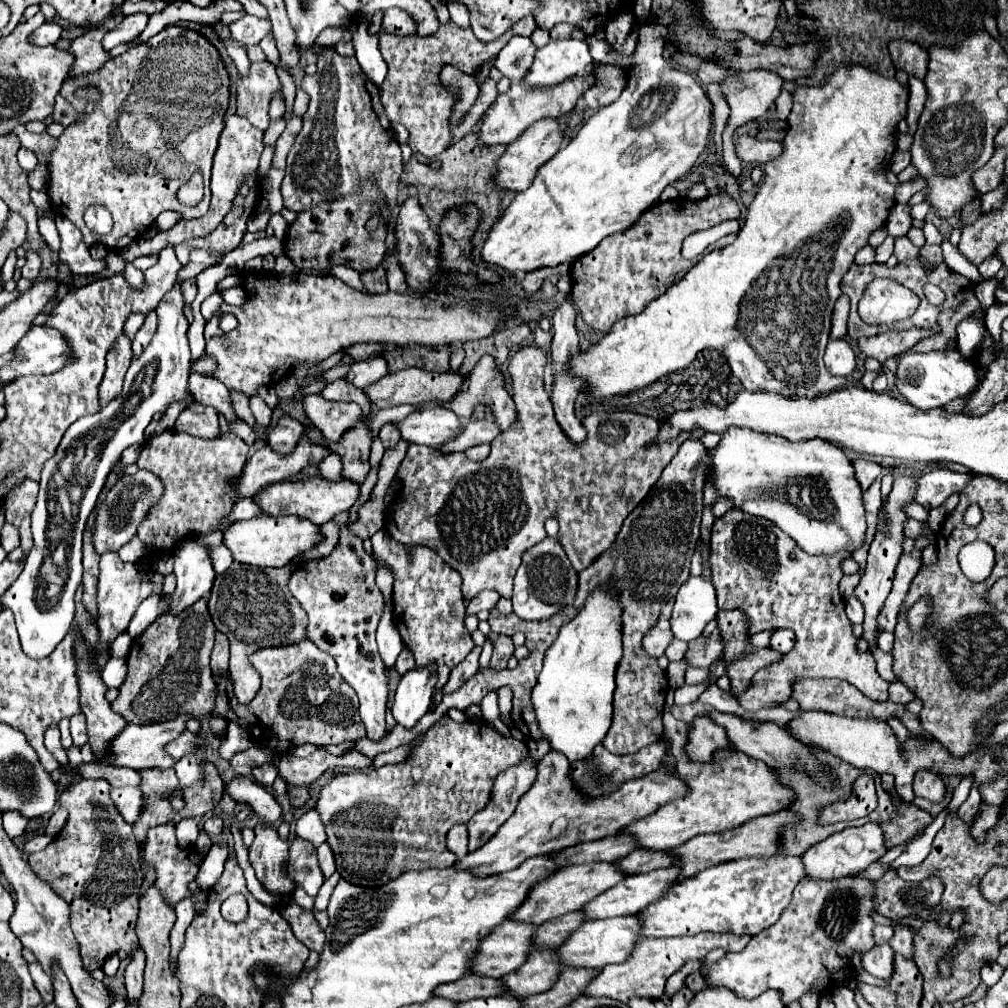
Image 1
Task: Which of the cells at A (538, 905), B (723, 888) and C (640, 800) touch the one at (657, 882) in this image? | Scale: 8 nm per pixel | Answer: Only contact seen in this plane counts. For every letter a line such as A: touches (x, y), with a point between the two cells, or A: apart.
A: touches (602, 892)
B: touches (658, 899)
C: apart

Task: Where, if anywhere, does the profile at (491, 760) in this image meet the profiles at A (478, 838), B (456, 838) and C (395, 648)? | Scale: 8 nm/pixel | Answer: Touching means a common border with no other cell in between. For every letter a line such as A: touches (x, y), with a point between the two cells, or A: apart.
A: touches (494, 781)
B: touches (446, 837)
C: apart

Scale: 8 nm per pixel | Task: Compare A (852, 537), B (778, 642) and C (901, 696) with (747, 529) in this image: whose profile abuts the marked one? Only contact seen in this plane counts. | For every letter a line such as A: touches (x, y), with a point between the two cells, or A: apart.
A: touches (796, 542)
B: touches (794, 636)
C: touches (888, 691)

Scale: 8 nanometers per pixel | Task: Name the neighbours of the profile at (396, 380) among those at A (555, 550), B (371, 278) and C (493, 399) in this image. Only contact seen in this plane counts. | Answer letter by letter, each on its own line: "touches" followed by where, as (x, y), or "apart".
A: apart
B: apart
C: touches (453, 398)

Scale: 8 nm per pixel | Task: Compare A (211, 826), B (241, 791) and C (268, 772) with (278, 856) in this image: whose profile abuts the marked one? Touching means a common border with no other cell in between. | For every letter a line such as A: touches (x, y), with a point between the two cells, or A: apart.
A: apart
B: touches (269, 823)
C: apart

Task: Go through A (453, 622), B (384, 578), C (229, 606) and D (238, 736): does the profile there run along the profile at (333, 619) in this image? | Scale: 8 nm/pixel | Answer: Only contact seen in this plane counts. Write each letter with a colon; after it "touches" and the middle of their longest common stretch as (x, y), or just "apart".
A: touches (374, 561)
B: touches (378, 586)
C: touches (297, 601)
D: apart

